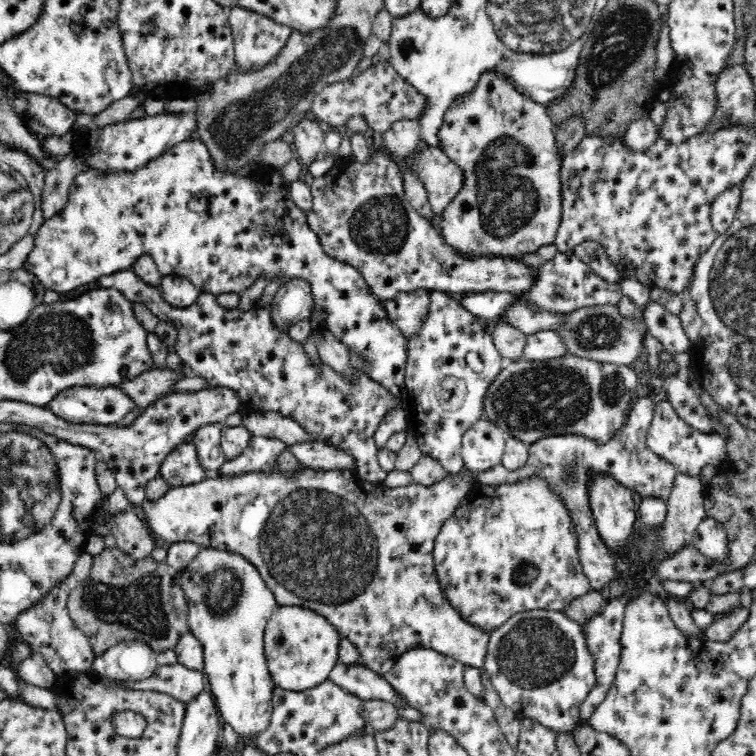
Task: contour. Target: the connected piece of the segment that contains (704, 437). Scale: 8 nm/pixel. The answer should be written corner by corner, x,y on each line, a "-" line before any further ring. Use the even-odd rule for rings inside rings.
668,400
655,404
646,443
656,456
672,463
678,475
699,476
704,466
718,467
728,460
726,441
715,434
704,434
684,422

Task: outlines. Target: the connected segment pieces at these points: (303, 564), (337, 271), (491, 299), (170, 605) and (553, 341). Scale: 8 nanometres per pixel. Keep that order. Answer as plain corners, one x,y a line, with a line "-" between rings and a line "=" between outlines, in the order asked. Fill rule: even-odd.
302,467
296,478
290,478
279,470
274,474
248,472
248,474
238,474
237,476
230,476
230,478
223,478
223,476
218,478
209,474
206,479
202,480
203,482
174,487
156,502
146,500
142,507
144,507
144,513
148,515
152,531
168,544
173,542
196,543
200,547
214,547
222,551
232,551
248,559
260,571
268,588
274,593
279,606
303,606
315,610
318,614
327,618
328,622
336,626
342,636
356,645
356,649
360,651
360,657
364,659
364,666
379,675
388,674
401,654
416,647
429,648
437,653
445,654
446,657
455,658
465,667
473,666
482,669
488,650
489,634
486,634
483,630
478,630
471,623
464,622
464,619
460,618
460,615
456,612
455,607
450,606
443,591
440,590
433,563
433,542
436,535
444,522
454,514
456,507
460,506
467,494
471,493
474,486
478,484
475,480
475,473
470,469
463,468
457,473
448,473
442,480
432,484
432,486
414,483
399,488
387,488
381,484
365,485
360,476
350,470
312,470
=
188,139
184,142
172,145
168,150
165,150
157,157
152,157
146,165
136,170
131,171
106,171
102,173
96,167
88,167
86,170
80,171
76,178
72,181
69,188
68,200
64,208
56,214
53,218
46,220
34,238
34,249
26,260
24,268
32,272
39,282
48,290
56,292
70,292
78,288
78,286
88,285
91,282
99,281
104,276
111,276
121,271
128,271
136,260
142,256
148,255
153,258
158,271
164,276
180,276
188,278
201,294
213,294
218,296
220,294
235,294
241,296
242,292
248,291
251,287
257,284
257,281
264,279
266,285
271,284
275,279
280,280
280,285
284,287
286,284
293,282
293,280
302,280
304,283
310,285
313,305
312,312
321,312
321,326
319,330
327,330
332,338
340,341
340,344
346,347
348,353
356,355
358,359
363,360
361,372
385,388
390,394
399,397
405,386
405,372
408,360
408,342
406,335
396,328
392,321
385,316
384,305
380,304
380,299
372,294
369,290
368,284
362,279
362,275
356,271
354,266
350,266
344,262
338,262
334,258
328,257
324,253
324,248
318,241
318,236
309,228
307,224
307,211
294,203
294,199
290,197
291,181
284,177
282,170
270,165
258,165
258,170
253,172
253,175
242,175
238,171
228,171
224,169
216,169
210,149
200,139
=
484,291
483,293
467,292
460,298
458,303
463,306
472,316
478,319
488,320
498,316
504,307
507,307
520,295
508,292
=
118,546
109,549
105,548
100,554
93,556
93,565
91,566
91,571
88,573
88,576
84,578
82,584
71,590
71,595
68,597
67,609
71,619
73,620
73,623
90,639
90,643
92,643
92,648
94,649
96,656
102,656
102,654
104,654
109,648
112,648
121,642
136,640
147,644
157,653
161,653
165,650
174,648
175,644
178,642
178,639
184,633
189,632
187,623
188,609
186,601
183,598
182,590
180,588
180,578
181,572
172,569
167,565
166,561
156,562
150,557
135,559
128,553
124,552
124,550
121,550
121,548
=
544,330
544,332
536,332
527,337
523,354
523,359
526,361
546,361
565,358
570,353
560,335

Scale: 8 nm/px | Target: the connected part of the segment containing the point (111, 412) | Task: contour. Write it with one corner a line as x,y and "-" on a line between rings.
72,388
58,394
48,408
66,422
110,426
136,410
136,401
122,388

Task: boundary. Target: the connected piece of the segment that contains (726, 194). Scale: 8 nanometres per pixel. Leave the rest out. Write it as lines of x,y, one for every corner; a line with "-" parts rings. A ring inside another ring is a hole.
732,185
716,195
715,200
712,201
710,223
712,223
713,230
717,235
728,232
734,218
736,218
740,197
741,188
739,185

